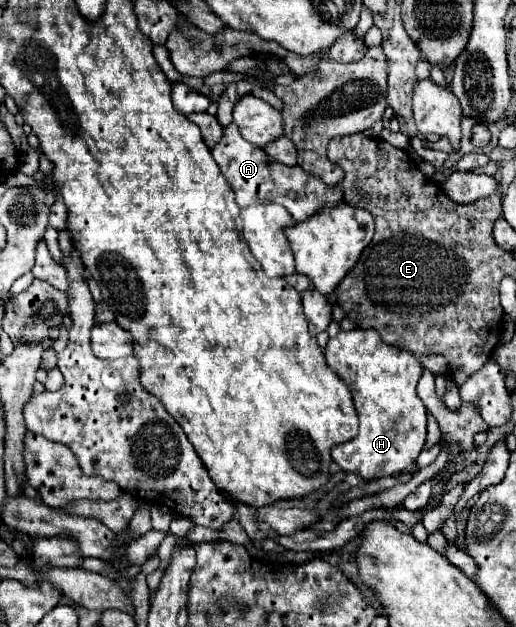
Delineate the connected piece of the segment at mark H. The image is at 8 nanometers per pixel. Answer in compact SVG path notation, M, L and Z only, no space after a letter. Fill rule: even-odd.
M374 329L340 331L324 349L328 367L350 387L358 411L358 435L332 449L332 459L348 473L370 481L406 471L426 443L426 407L416 393L420 361L406 349L386 345ZM406 421L406 423L404 423ZM406 427L406 429L404 429Z

